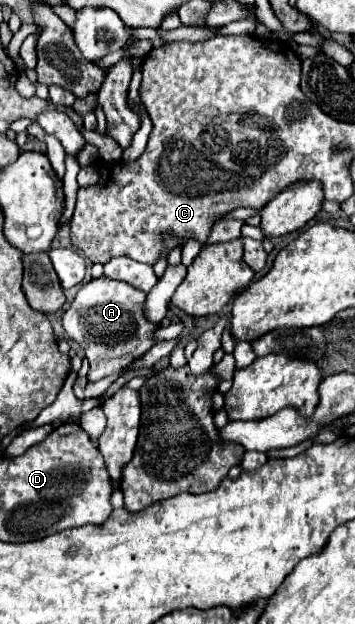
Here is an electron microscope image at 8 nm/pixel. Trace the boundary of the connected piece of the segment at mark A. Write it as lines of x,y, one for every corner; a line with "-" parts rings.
106,276
94,278
88,284
82,284
74,302
64,312
62,324
72,340
84,346
86,358
90,362
88,380
100,380
114,372
120,372
124,366
130,366
136,358
146,354
154,344
156,324
148,322
142,304
146,294
128,286
120,280
110,280

